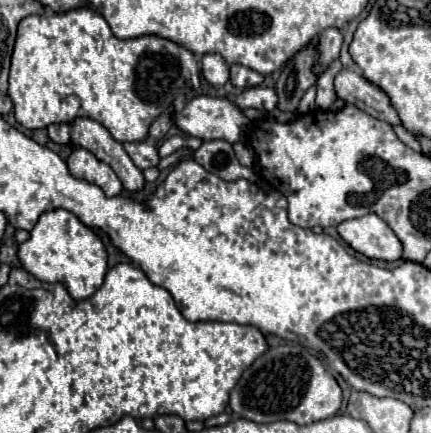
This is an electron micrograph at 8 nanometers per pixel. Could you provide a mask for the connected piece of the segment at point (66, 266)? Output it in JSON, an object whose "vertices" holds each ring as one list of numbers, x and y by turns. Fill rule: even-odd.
{"vertices":[[52,209,40,215,38,223,30,231,30,237,18,245,18,259,22,267,36,279,66,285,68,293,76,301,94,295,94,291,100,289,108,269,106,249,100,237,66,209]]}

